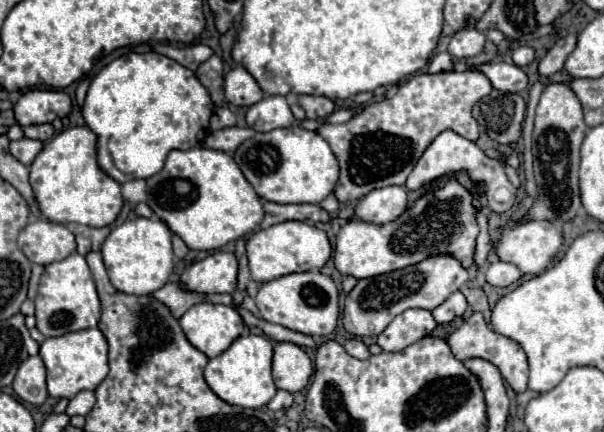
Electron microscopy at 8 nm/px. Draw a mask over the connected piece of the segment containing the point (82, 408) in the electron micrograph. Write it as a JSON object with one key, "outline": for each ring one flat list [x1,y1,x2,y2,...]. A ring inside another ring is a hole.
{"outline":[[86,390,86,392,80,392,80,394,76,394,76,396,68,402,66,414,68,414,68,416,74,416,74,414,86,416,86,414,92,410,94,402,96,402,94,392,88,392,88,390]]}

